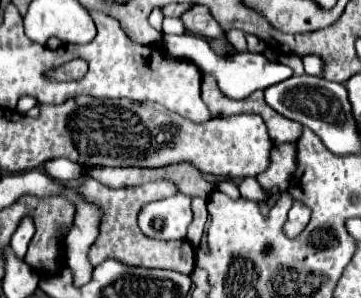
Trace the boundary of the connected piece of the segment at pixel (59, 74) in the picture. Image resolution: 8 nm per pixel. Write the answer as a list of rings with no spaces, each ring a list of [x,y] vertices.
[[[74,58],[74,60],[70,60],[70,62],[66,62],[66,64],[58,66],[58,68],[54,68],[48,76],[50,76],[52,80],[56,80],[56,82],[78,80],[78,78],[84,76],[86,68],[88,68],[88,62],[86,62],[86,60],[82,60],[82,58]]]

